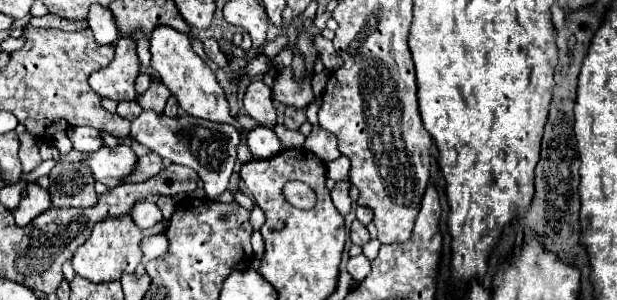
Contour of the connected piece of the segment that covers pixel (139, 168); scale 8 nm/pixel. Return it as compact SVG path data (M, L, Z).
M148 153L144 157L140 157L140 163L136 165L136 171L126 179L126 183L142 183L152 179L154 175L158 175L162 171L162 157L156 153Z

